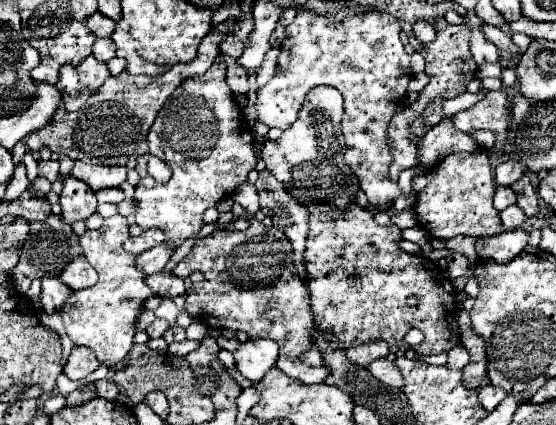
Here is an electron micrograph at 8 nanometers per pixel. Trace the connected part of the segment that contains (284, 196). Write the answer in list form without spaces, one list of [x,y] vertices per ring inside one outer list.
[[[264,169],[256,181],[256,189],[260,195],[260,207],[262,213],[272,217],[274,225],[286,233],[294,247],[294,261],[296,269],[302,277],[306,277],[302,253],[308,233],[308,211],[302,203],[298,203],[284,183],[280,183],[268,169]]]

